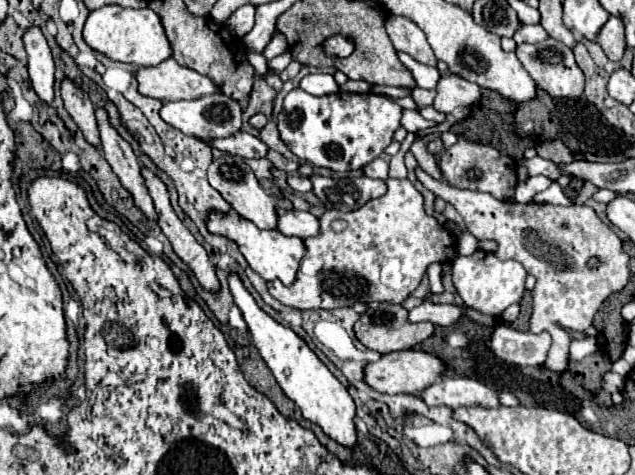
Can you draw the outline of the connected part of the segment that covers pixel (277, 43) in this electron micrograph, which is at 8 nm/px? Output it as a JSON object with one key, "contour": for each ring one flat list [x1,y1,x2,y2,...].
{"contour":[[276,34,276,36,270,40,270,44,266,46,266,50,264,50,264,56,266,56,268,60,272,60,274,56,282,54,286,48,288,48,288,44,286,44,286,36,282,36,282,34]]}

